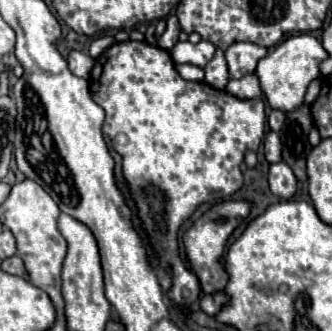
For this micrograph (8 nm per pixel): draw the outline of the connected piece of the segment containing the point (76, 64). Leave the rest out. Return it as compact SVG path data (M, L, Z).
M72 51L72 53L68 55L68 65L70 65L70 71L72 71L76 77L90 79L90 71L92 71L94 59L92 59L90 55L80 53L80 51Z

